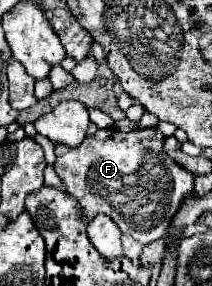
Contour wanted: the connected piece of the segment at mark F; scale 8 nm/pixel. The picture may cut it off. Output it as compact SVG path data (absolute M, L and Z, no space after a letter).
M114 127L100 129L96 135L88 135L80 147L56 145L54 167L64 183L64 191L76 197L84 209L86 221L104 213L124 235L148 245L166 235L182 199L194 189L194 175L166 157L162 149L164 139L162 131L154 127L130 133L114 133Z

